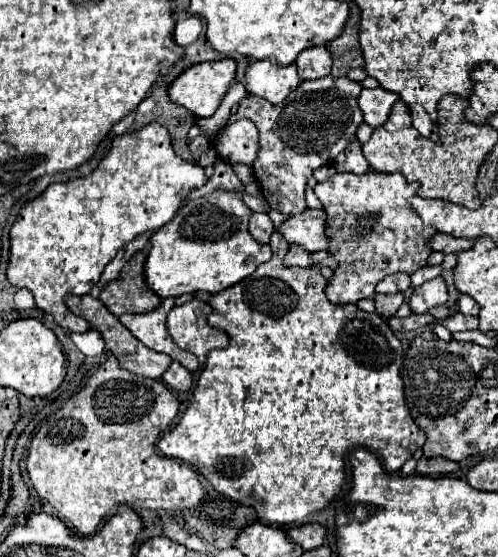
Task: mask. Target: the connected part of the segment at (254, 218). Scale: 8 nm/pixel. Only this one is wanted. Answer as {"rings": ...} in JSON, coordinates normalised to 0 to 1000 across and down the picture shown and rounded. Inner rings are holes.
{"rings":[[[504,382],[500,393],[500,418],[520,433],[520,436],[540,436],[544,418],[548,418],[548,400],[536,382]]]}

